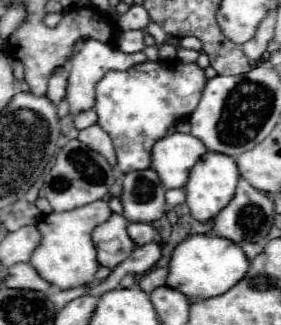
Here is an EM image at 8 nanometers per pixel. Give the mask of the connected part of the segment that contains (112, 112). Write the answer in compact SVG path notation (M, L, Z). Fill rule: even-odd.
M175 58L141 62L139 68L133 66L123 72L109 72L97 84L95 112L99 116L99 126L113 140L117 168L123 174L151 166L153 144L161 140L175 122L187 118L195 110L205 82L207 78L203 68L197 64L185 64Z

